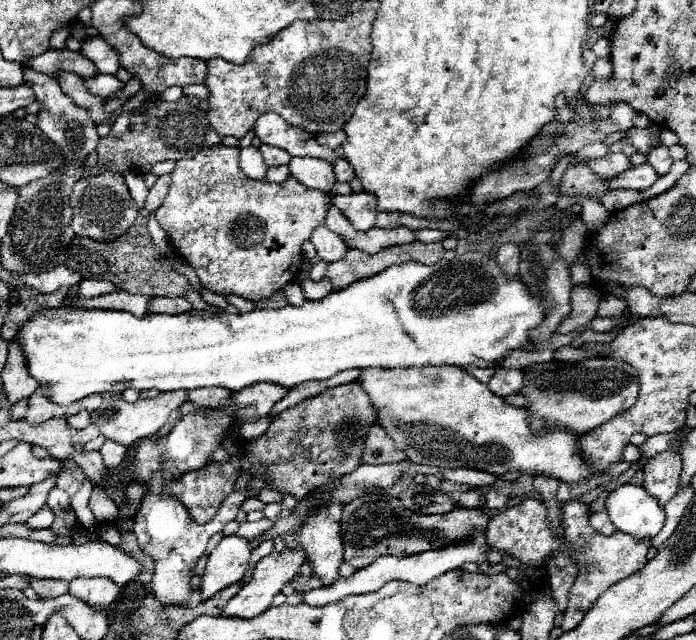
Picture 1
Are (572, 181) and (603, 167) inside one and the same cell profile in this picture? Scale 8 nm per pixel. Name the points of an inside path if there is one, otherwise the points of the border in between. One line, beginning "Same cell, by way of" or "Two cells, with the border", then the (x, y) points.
Two cells, with the border (585, 161), (587, 164), (589, 164), (590, 169), (597, 176), (603, 177), (606, 180)

